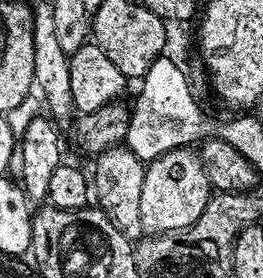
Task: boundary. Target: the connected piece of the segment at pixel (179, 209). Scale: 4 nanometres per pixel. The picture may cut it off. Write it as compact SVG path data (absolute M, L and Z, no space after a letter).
M189 147L173 149L145 165L144 184L141 187L140 222L150 234L182 232L190 228L204 214L210 201L212 187L204 169L202 158Z

